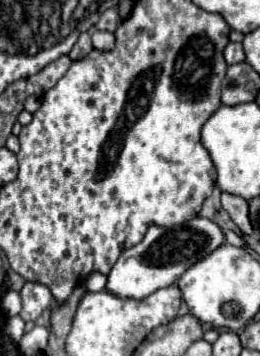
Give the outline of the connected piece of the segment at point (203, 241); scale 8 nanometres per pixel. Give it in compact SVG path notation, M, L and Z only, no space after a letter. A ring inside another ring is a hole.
M195 216L193 220L173 228L151 224L145 238L137 246L123 250L123 254L119 256L117 264L107 276L107 290L119 298L141 300L159 288L175 284L187 268L209 256L209 252L217 250L221 244L225 244L223 228L219 224L213 224L213 220L205 220L201 216Z

